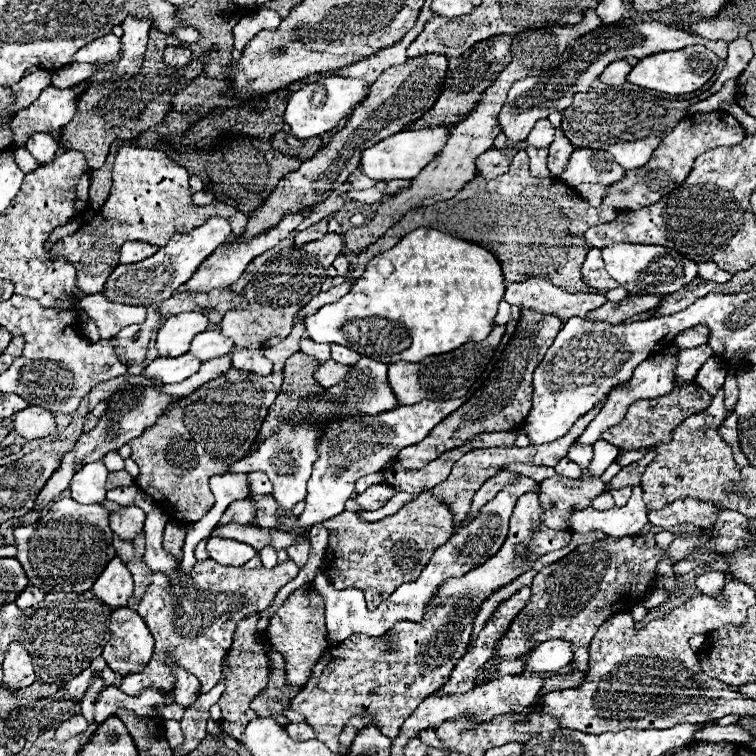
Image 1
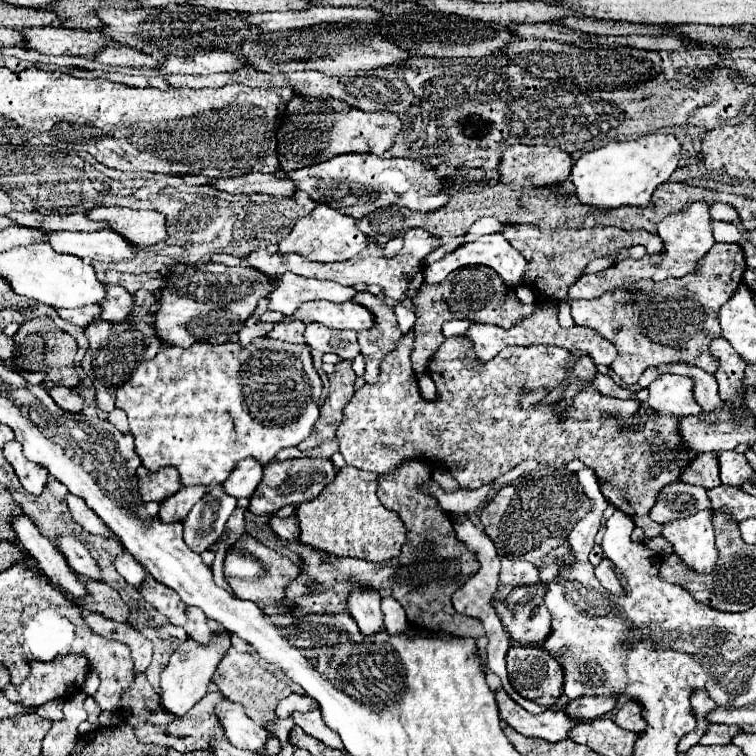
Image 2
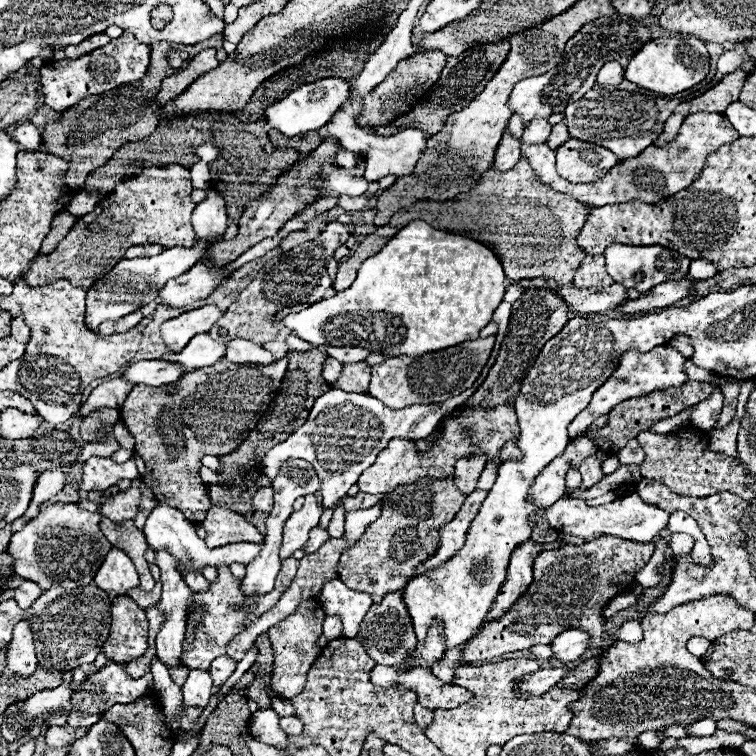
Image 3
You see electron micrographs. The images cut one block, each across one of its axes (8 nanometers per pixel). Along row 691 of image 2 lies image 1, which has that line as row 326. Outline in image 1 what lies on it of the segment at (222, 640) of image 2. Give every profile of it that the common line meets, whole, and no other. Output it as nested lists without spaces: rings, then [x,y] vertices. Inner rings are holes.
[[[182,312],[182,314],[176,314],[176,316],[170,316],[162,322],[162,328],[158,330],[158,338],[156,338],[156,348],[160,352],[160,356],[182,356],[188,352],[190,348],[190,340],[198,334],[198,332],[204,332],[206,328],[210,326],[210,320],[206,314],[202,312]]]

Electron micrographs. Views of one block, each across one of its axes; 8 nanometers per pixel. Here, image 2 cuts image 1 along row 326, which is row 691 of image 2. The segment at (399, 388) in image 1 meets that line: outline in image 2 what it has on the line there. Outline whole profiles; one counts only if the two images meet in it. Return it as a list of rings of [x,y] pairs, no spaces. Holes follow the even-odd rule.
[[[502,688],[496,690],[494,694],[496,694],[500,718],[508,726],[518,730],[522,736],[542,738],[546,742],[560,742],[560,740],[568,738],[568,730],[578,724],[568,714],[554,712],[554,710],[546,710],[546,712],[534,716],[534,714],[526,712],[524,708],[520,708]]]

